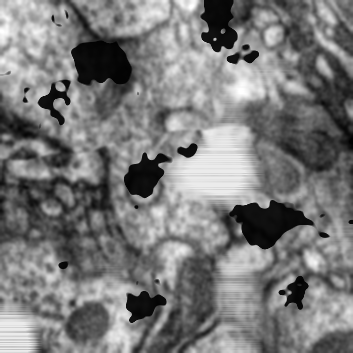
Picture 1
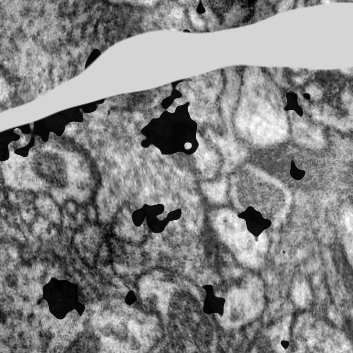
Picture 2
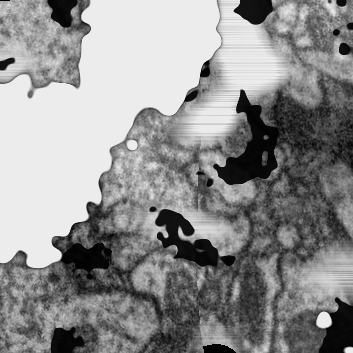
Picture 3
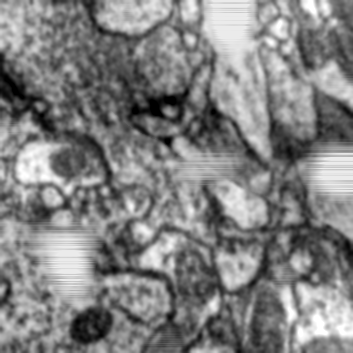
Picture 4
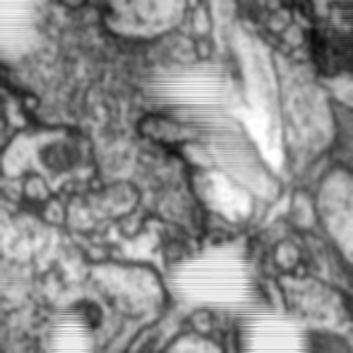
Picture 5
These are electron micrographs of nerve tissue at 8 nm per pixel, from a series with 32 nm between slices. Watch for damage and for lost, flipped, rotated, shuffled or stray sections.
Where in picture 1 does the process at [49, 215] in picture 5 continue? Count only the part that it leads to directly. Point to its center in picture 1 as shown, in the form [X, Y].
[50, 205]

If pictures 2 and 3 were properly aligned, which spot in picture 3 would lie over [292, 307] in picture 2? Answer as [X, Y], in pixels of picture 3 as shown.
[280, 247]

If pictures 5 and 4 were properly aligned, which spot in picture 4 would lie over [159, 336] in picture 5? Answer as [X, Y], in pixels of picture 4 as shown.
[172, 342]

